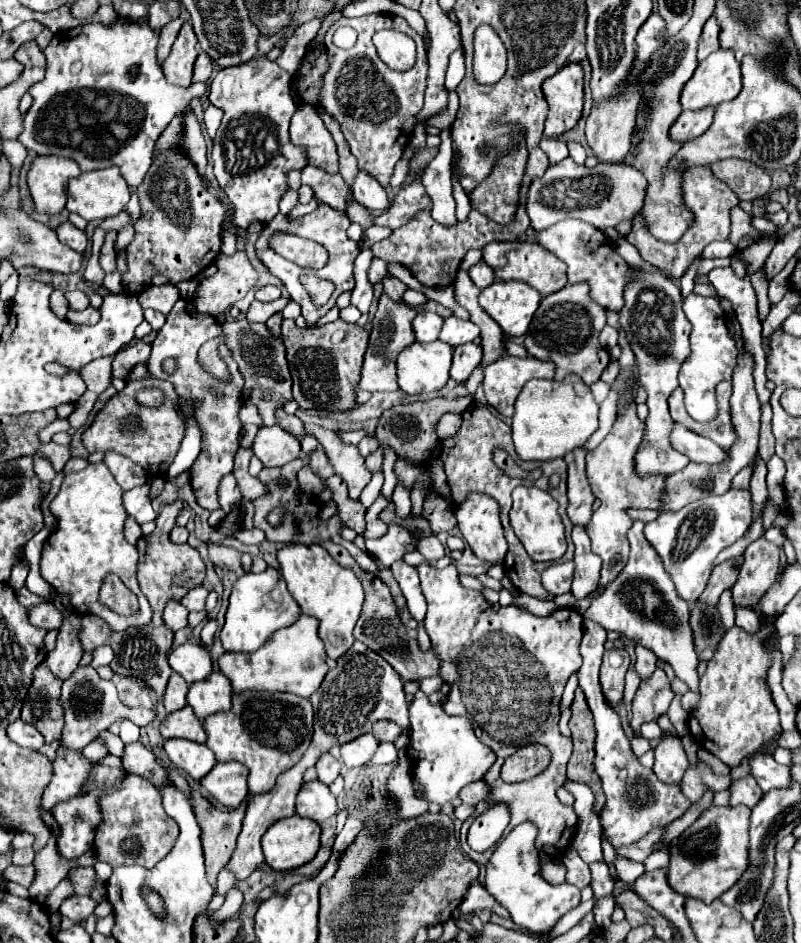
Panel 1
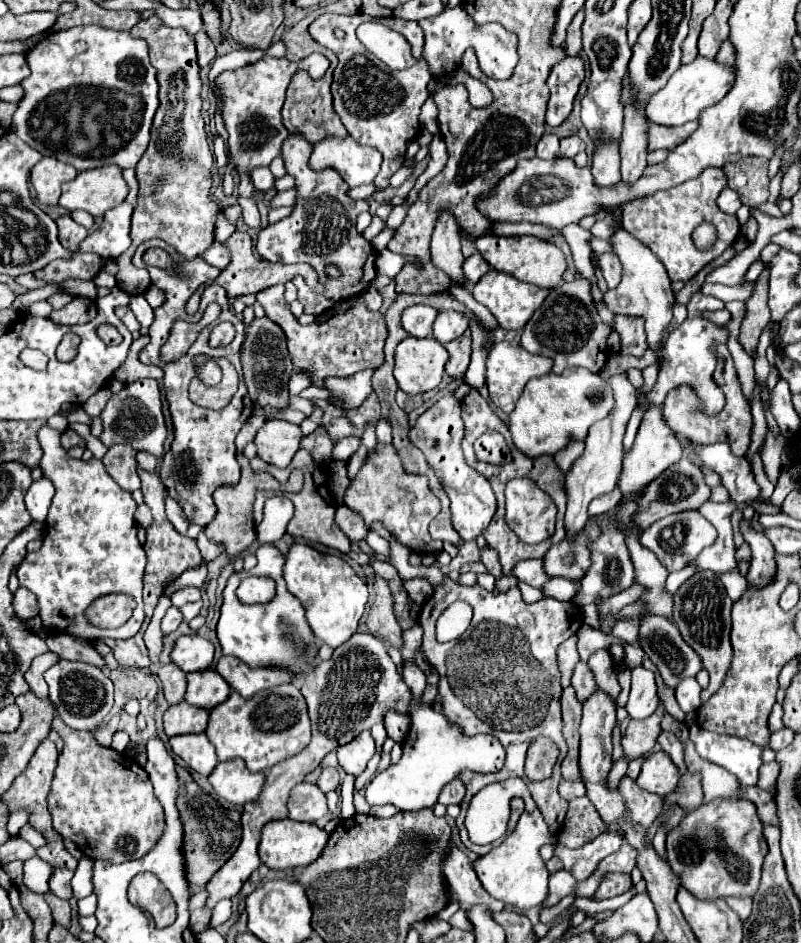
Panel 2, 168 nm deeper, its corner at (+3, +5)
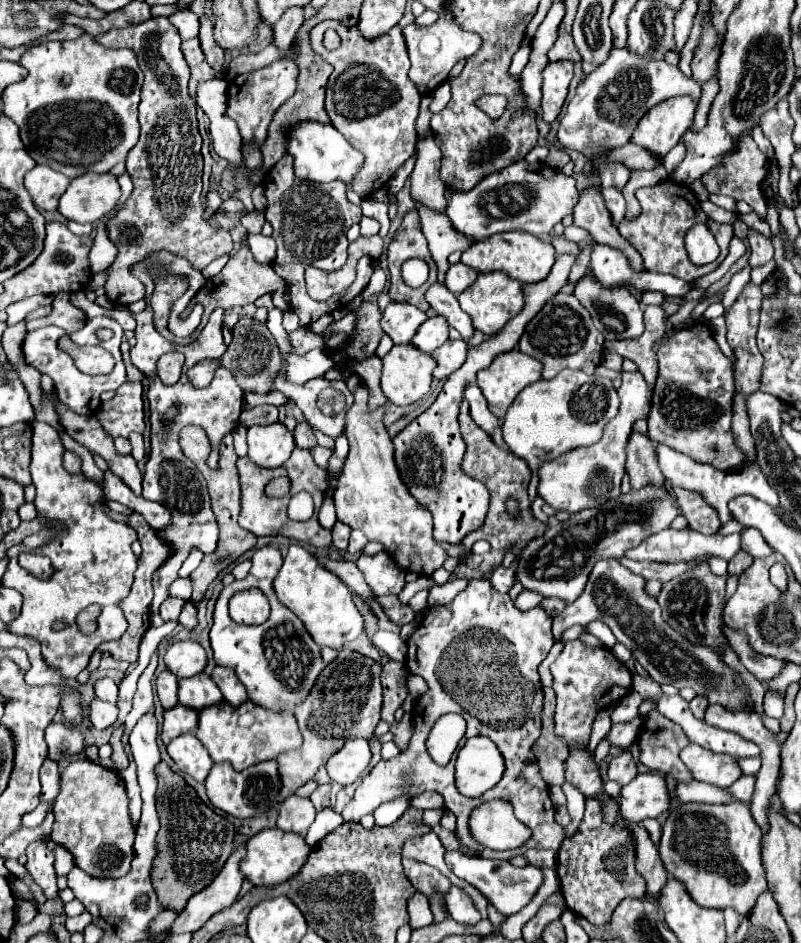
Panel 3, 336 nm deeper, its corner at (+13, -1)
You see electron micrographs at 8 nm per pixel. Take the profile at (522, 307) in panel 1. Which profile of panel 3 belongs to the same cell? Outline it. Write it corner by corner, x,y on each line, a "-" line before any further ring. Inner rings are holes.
500,271
478,273
478,279
458,295
458,301
460,301
460,307
470,315
474,329
482,331
484,335
496,335
524,307
522,283

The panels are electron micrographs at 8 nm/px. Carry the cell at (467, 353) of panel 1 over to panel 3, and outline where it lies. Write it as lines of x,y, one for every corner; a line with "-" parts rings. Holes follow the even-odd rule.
460,339
460,341
446,341
444,345
440,345
432,357
436,361
436,369
434,369
434,377
436,379
446,379
452,371
456,371
458,367
462,367
462,363
466,361
466,351
468,345

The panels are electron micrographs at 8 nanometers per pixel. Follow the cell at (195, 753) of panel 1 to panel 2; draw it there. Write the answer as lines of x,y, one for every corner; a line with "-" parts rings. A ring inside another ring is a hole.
204,733
198,735
174,735
170,739
174,755
182,757
190,769
208,777
216,767
216,751

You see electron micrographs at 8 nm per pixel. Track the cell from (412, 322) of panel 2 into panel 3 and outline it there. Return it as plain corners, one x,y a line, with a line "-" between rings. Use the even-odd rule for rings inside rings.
392,301
382,313
382,329
392,337
394,343
408,343
426,319
426,313
418,307

